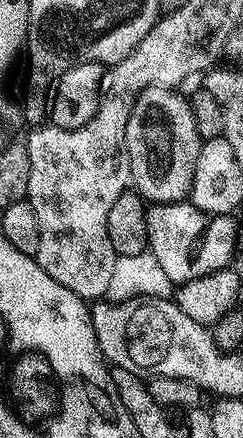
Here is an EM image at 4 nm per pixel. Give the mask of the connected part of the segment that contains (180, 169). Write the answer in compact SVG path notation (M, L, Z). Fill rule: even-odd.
M152 86L142 91L130 112L130 120L126 124L124 147L128 150L128 163L132 169L131 185L135 193L152 204L182 202L192 192L194 170L202 139L195 124L195 112L192 111L191 101L176 93L180 92L166 86Z

